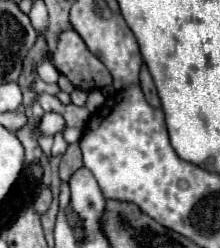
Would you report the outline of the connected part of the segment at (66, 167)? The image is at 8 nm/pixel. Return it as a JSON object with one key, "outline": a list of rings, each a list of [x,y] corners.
{"outline":[[[68,145],[66,153],[60,159],[60,179],[68,179],[74,171],[78,171],[82,167],[82,153],[80,153],[80,145]]]}

